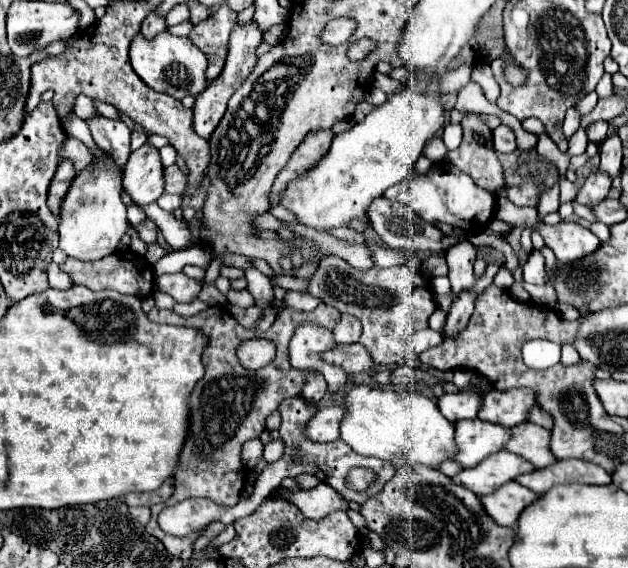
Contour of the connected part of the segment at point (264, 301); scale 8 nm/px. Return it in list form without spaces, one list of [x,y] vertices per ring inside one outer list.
[[[247,268],[245,270],[245,278],[249,282],[247,290],[251,292],[251,296],[255,298],[255,304],[261,308],[271,306],[271,298],[273,298],[273,284],[271,278],[267,278],[265,274],[261,274],[257,268]]]

